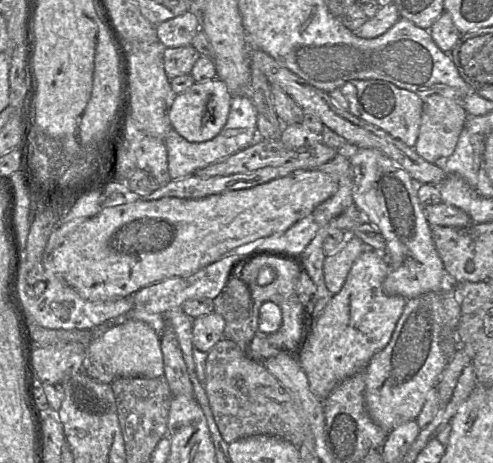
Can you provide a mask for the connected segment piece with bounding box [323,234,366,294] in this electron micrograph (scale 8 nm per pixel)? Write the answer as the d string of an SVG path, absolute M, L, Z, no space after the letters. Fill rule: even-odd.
M350 234L341 250L326 256L323 266L324 278L326 286L332 294L341 290L354 262L364 250L366 250L366 244Z

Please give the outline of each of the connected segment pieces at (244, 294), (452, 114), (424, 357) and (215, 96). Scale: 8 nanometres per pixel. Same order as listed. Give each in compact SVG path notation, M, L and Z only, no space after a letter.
M232 274L222 291L213 299L214 311L225 320L223 337L246 347L258 331L259 308L253 308L245 282Z
M439 94L423 99L416 152L430 163L442 163L454 152L467 117L461 102Z
M448 278L446 287L407 299L403 313L388 344L378 351L365 369L365 405L372 420L389 433L408 420L416 420L426 400L427 393L437 383L459 347L456 335L461 310L454 284Z
M217 77L205 82L195 82L187 90L176 95L169 112L172 128L189 142L211 140L224 127L232 98L226 84Z

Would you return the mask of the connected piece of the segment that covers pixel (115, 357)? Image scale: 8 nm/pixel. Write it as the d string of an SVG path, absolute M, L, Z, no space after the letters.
M138 320L109 327L87 344L87 363L99 363L115 377L157 378L164 375L160 335L147 323Z

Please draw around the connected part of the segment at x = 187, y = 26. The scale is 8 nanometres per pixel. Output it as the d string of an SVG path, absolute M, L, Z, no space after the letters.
M191 11L166 20L155 26L158 40L165 48L178 48L192 45L192 41L197 32L201 29L200 18Z

